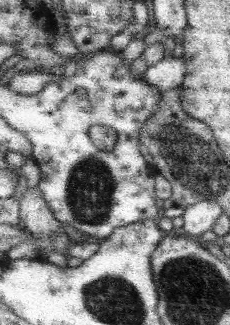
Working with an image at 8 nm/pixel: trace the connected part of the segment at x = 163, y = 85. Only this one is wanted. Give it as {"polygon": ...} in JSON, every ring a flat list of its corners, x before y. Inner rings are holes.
{"polygon":[[166,57,160,63,156,63,154,67,148,67,148,71,144,73,146,79,160,87,160,91,168,93,172,89,178,89,184,85,186,75,188,75,188,63,184,57]]}

